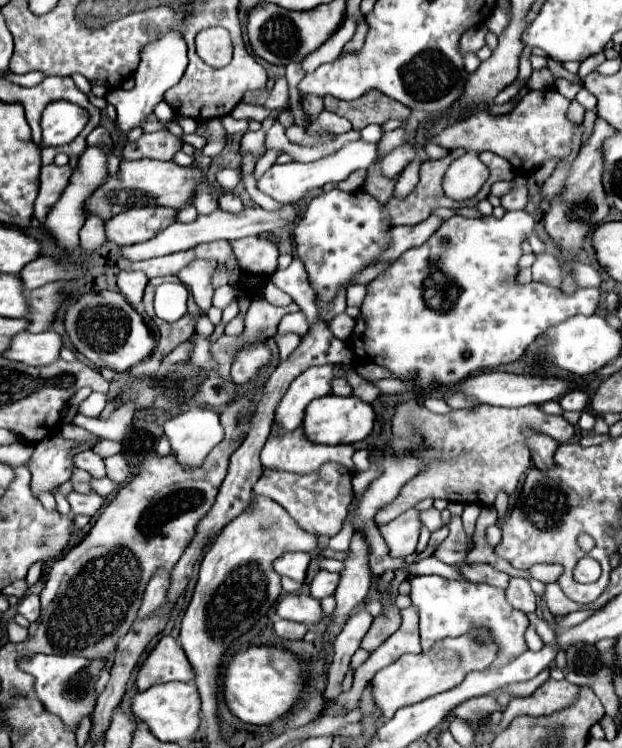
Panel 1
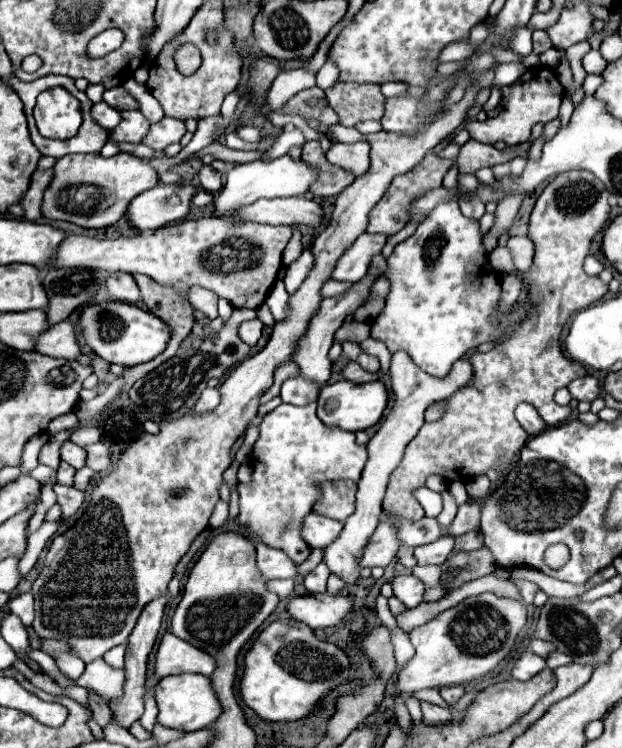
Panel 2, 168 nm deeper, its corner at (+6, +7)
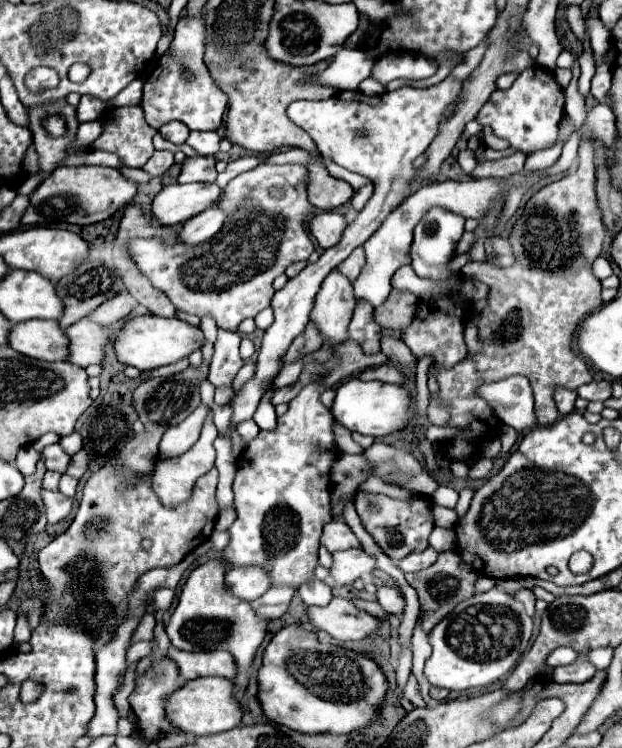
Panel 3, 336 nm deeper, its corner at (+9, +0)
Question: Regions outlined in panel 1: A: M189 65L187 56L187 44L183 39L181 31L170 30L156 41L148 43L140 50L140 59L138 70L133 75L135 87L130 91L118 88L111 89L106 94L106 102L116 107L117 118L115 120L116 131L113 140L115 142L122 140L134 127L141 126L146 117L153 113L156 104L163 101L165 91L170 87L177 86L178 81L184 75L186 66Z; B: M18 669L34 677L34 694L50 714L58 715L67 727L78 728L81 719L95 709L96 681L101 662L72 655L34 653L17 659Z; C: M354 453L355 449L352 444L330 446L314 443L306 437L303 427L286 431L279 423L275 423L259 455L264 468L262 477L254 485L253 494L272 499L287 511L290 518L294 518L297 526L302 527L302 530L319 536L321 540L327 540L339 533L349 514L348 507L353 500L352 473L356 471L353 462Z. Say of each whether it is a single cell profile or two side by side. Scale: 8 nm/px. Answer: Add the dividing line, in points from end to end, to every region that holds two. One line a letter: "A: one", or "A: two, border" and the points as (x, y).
A: one
B: one
C: two, border (264, 467), (304, 474), (316, 470), (325, 462), (331, 461), (338, 462), (351, 473)

